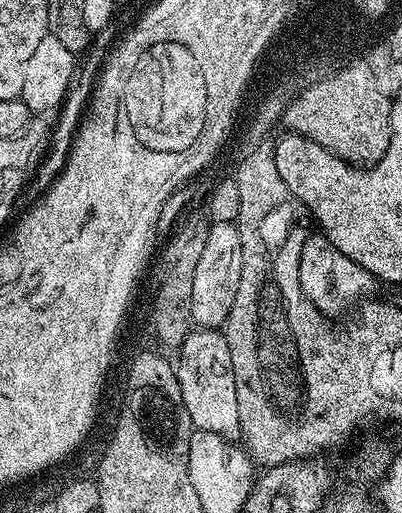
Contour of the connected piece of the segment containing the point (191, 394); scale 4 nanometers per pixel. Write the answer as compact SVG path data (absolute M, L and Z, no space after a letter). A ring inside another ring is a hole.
M193 329L185 337L185 341L177 348L179 360L174 360L177 385L181 385L181 401L185 401L185 409L191 418L191 426L197 431L217 433L224 437L238 436L239 418L237 417L237 385L233 381L233 357L229 357L227 336L219 329Z

